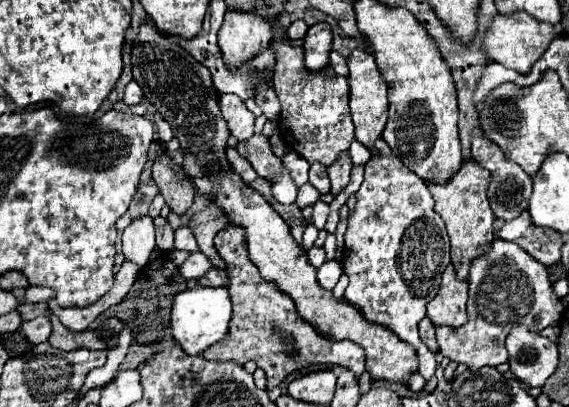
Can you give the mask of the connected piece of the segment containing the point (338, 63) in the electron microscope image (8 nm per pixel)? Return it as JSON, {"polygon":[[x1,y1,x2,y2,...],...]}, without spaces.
{"polygon":[[331,51,331,67,333,67,333,71,335,71,337,75,343,75,343,77,349,75,347,61,345,61,345,57,341,57,337,51]]}

